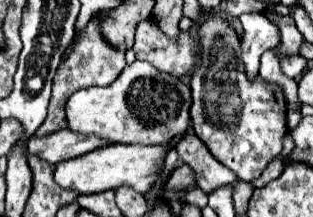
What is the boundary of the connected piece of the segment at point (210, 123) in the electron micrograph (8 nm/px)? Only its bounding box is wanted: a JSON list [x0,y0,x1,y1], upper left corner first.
[191,17,287,181]

